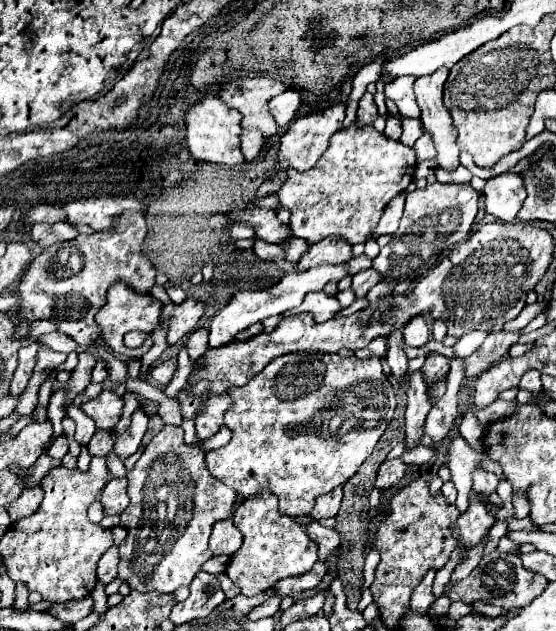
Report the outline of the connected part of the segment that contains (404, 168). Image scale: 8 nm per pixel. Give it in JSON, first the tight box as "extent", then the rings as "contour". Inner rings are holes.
{"extent":[278,120,414,244],"contour":[[[354,120],[348,128],[332,136],[328,150],[312,170],[286,170],[286,180],[278,190],[278,198],[280,206],[292,212],[292,234],[304,238],[306,244],[320,242],[328,236],[338,236],[348,244],[362,244],[372,238],[372,230],[380,220],[380,210],[414,180],[414,170],[414,148],[384,136],[374,124],[358,126]]]}

